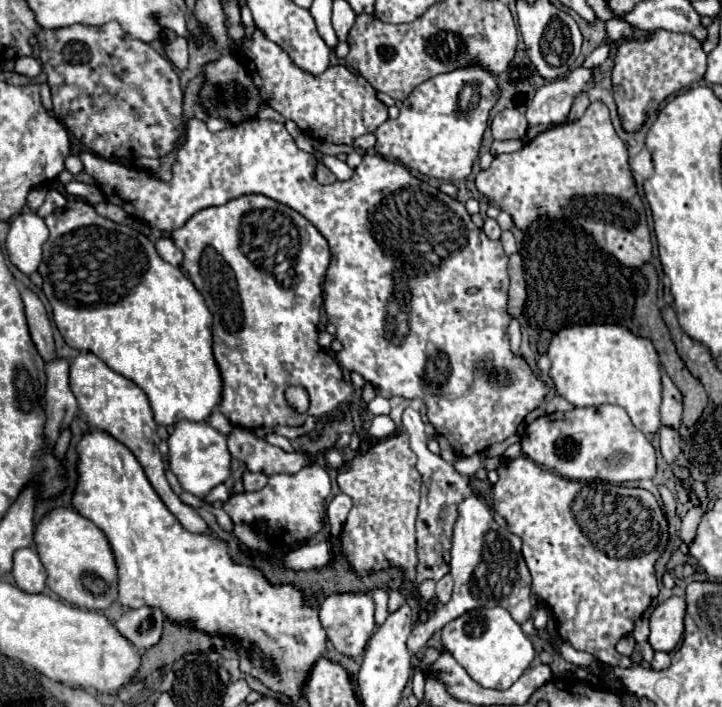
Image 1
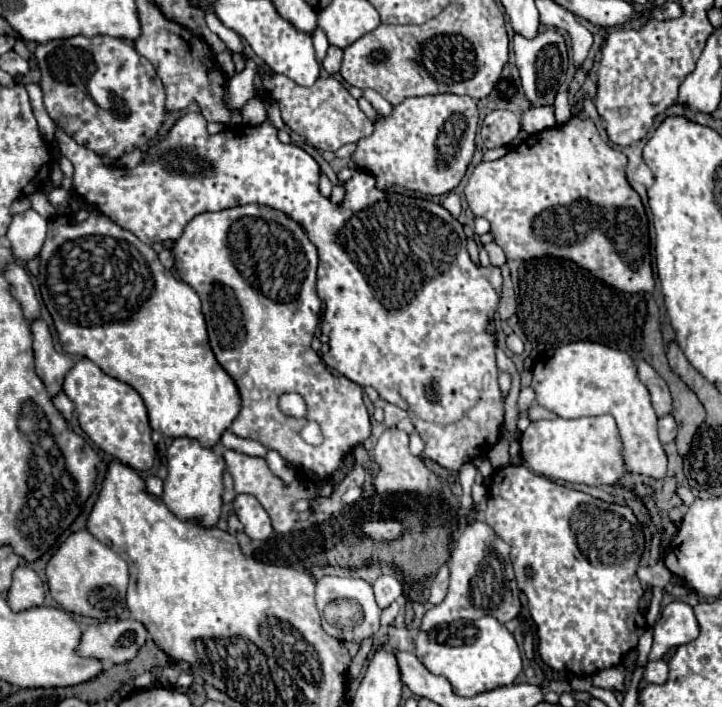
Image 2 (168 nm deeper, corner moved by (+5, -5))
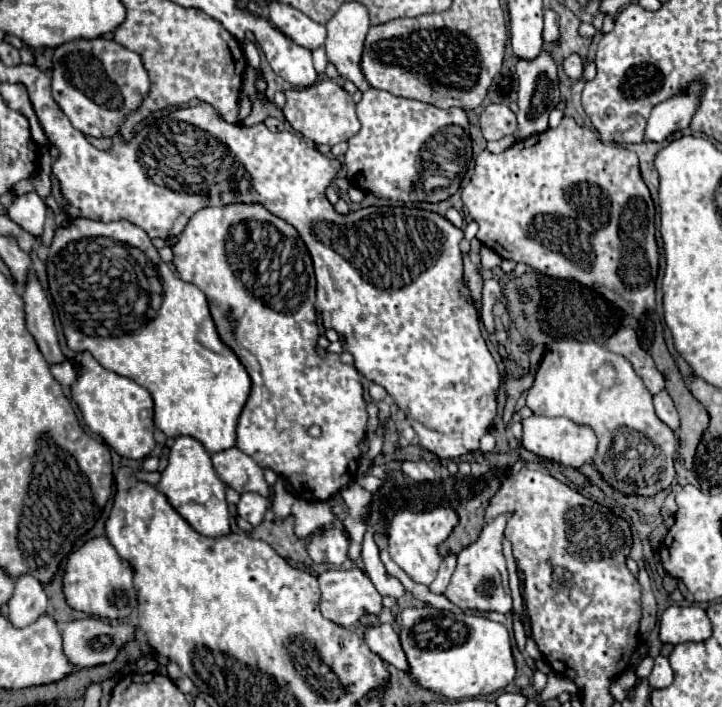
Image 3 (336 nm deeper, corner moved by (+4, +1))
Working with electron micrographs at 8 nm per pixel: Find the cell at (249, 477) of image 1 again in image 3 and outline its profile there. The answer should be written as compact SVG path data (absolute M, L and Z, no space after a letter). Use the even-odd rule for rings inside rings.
M243 493L241 501L237 503L237 513L245 521L249 521L253 527L257 527L263 521L263 513L269 509L269 501L257 493Z

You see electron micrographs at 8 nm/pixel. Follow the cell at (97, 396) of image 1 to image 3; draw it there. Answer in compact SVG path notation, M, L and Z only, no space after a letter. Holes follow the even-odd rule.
M83 353L77 381L71 385L71 395L81 409L85 425L121 457L145 459L153 451L153 399L147 389L127 377L103 369L91 353Z

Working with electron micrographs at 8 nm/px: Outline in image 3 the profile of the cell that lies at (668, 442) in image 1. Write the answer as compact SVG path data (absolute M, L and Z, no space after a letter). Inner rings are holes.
M663 389L659 391L659 395L653 395L653 405L655 405L655 413L657 417L667 423L673 431L679 429L679 415L677 415L677 409L673 405L673 399L669 397L669 393Z

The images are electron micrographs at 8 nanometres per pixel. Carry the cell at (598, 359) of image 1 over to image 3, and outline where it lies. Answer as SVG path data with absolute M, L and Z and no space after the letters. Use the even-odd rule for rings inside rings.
M579 341L553 343L551 347L547 347L535 383L527 393L527 407L533 411L533 415L567 417L573 423L591 427L599 441L593 465L599 469L603 481L609 483L621 495L653 497L663 489L671 487L675 479L673 463L675 463L677 439L673 431L655 415L653 395L647 391L647 387L637 377L637 373L633 371L631 363L625 357L615 355L595 343L579 343Z

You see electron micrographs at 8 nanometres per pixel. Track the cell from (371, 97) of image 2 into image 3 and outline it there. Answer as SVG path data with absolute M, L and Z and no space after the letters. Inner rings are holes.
M349 1L349 3L343 3L341 9L333 15L333 19L327 23L327 41L325 41L325 53L327 53L329 63L333 63L337 67L337 71L341 73L343 79L353 81L361 93L371 89L371 85L367 83L367 79L363 77L363 71L359 67L367 31L369 31L369 13L367 13L367 9L357 1Z

